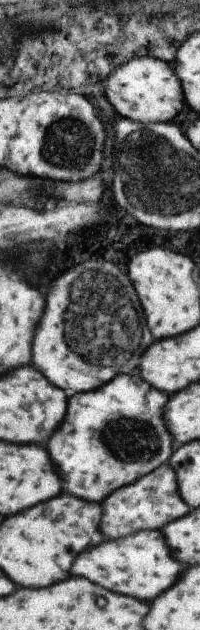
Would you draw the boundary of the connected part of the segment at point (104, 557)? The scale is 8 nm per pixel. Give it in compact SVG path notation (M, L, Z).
M145 530L118 540L105 540L104 544L92 548L92 552L86 550L76 558L72 574L84 576L118 594L136 596L140 600L152 600L166 592L184 570L184 566L174 558L164 540L165 536L159 530Z

